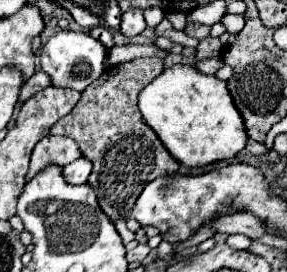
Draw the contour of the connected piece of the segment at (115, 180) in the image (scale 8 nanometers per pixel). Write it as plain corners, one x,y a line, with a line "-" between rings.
137,58
107,68
95,80
95,84
89,84
81,92
81,100
75,104
73,112
63,116
51,128
51,134
73,138
79,144
83,156
93,162
89,184
97,194
101,210
111,220
117,220
119,216
127,218
141,188
149,180
155,180
157,176
163,176
167,172
177,172
181,166
163,146
159,136
147,126
137,108
137,94
161,70
163,70
161,58

